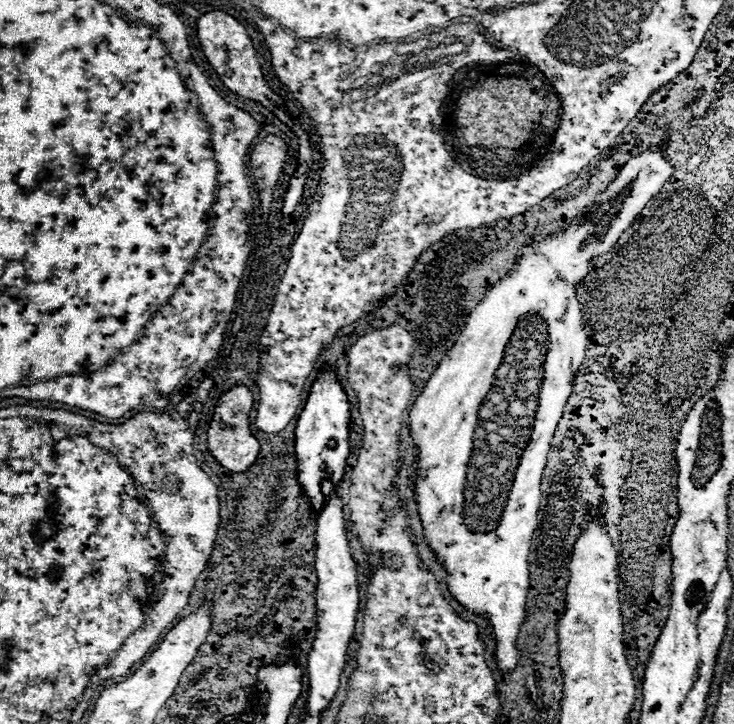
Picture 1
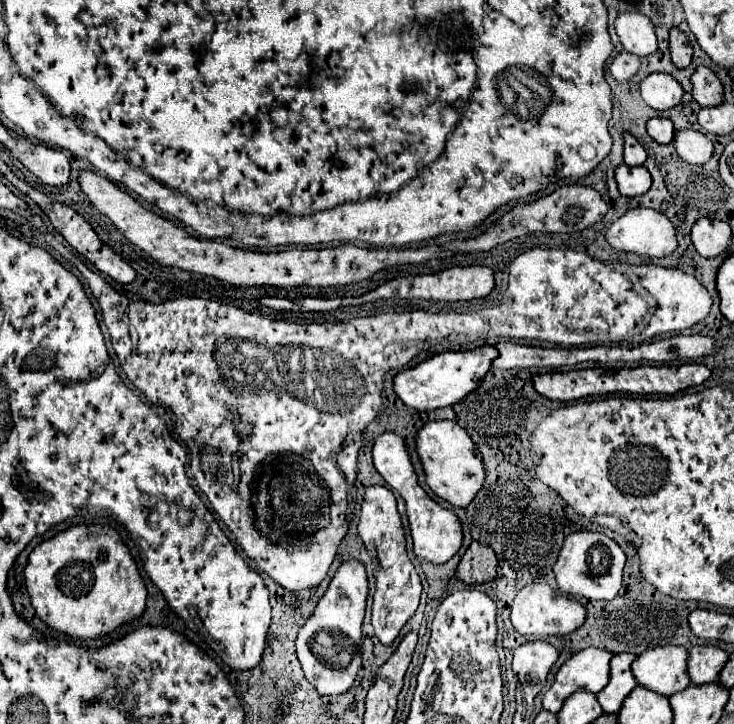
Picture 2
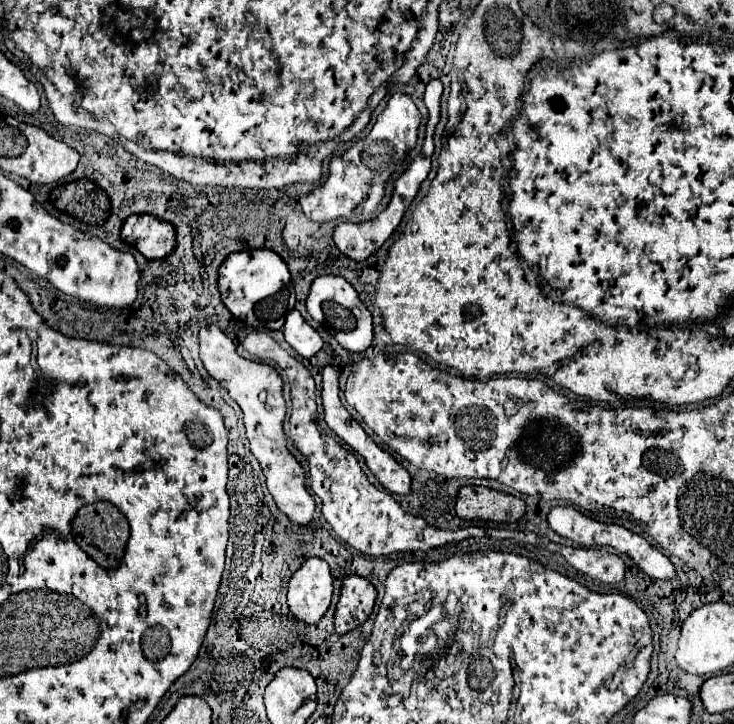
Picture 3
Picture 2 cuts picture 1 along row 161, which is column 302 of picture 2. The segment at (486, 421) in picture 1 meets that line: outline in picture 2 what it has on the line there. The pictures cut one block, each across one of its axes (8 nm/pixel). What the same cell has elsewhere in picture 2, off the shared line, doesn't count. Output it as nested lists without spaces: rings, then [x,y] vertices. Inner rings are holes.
[[[358,560],[344,562],[334,574],[326,594],[320,598],[314,614],[308,618],[296,638],[296,654],[304,676],[312,682],[320,696],[340,696],[354,686],[358,670],[362,668],[360,636],[366,610],[366,594],[368,578],[364,564]]]

